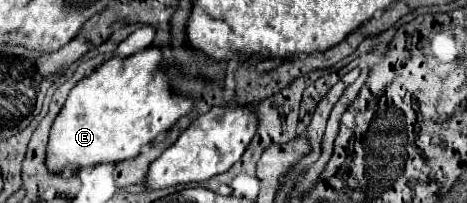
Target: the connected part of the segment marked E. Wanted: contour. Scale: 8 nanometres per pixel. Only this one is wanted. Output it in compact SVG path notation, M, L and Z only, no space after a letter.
M147 47L131 57L113 57L81 79L69 93L63 111L55 117L47 143L45 165L51 173L77 173L83 167L121 163L139 155L141 147L189 113L193 101L169 89L167 75L159 69L161 49Z

